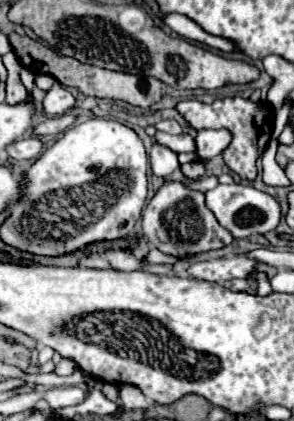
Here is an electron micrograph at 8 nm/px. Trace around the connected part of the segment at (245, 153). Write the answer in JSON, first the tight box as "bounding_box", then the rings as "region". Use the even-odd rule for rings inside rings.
{"bounding_box":[176,97,272,181],"region":[[[226,97],[214,103],[202,103],[196,99],[184,99],[176,103],[178,113],[194,127],[194,129],[228,129],[232,133],[230,145],[222,151],[224,163],[238,173],[242,179],[254,181],[258,177],[258,159],[268,147],[272,135],[272,109],[264,101],[250,101],[244,97]]]}

